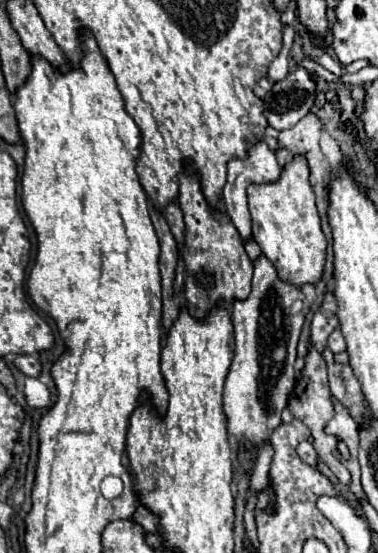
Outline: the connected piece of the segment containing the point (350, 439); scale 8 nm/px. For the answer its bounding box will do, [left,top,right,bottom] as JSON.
[326,397,358,455]

